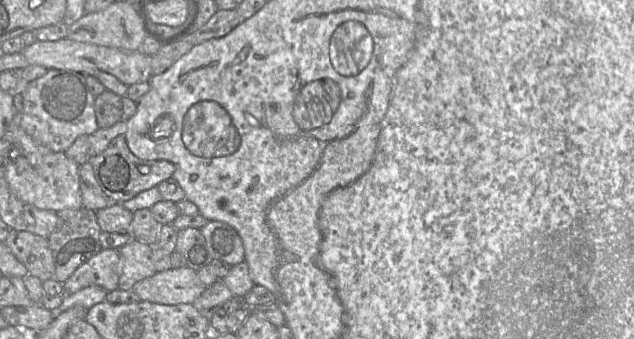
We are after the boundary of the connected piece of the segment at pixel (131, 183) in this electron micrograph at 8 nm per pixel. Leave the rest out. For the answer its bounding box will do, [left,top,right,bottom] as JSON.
[89,135,175,202]

